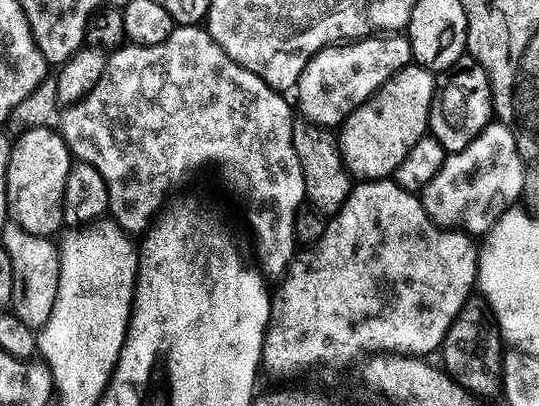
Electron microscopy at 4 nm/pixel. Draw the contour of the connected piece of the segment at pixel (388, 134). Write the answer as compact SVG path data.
M402 68L367 104L362 104L341 125L340 153L347 172L358 182L386 180L427 135L430 106L436 91L435 73L426 68Z

